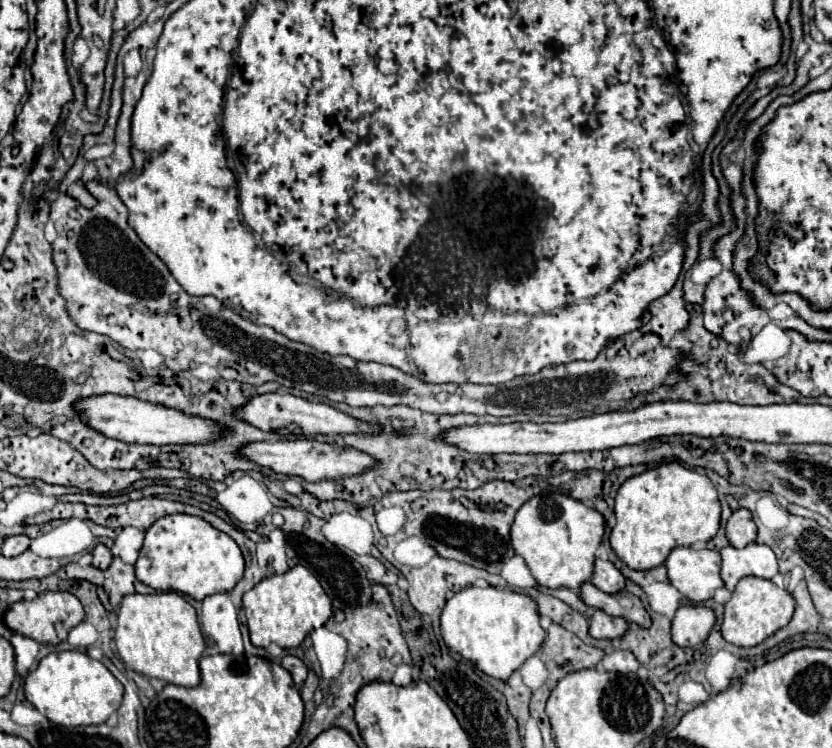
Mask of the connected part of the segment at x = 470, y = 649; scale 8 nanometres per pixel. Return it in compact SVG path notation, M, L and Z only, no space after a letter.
M468 587L446 601L440 617L440 635L448 649L472 661L482 673L506 681L540 649L546 633L538 621L538 607L528 595L502 587Z

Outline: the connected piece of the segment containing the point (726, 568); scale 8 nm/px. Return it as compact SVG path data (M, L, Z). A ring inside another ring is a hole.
M750 543L744 549L724 547L720 549L720 557L722 557L720 577L728 591L734 591L736 583L742 577L752 575L752 577L772 579L778 573L776 555L768 545Z

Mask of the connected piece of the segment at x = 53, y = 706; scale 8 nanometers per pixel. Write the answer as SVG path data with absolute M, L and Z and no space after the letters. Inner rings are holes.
M82 651L46 655L24 681L26 699L52 723L64 727L102 725L122 703L122 683L100 663Z

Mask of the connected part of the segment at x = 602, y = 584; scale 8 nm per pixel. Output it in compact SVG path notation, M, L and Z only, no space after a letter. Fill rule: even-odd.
M596 559L594 575L592 575L592 585L602 589L604 593L618 593L624 589L624 575L610 563L610 561L600 561Z

